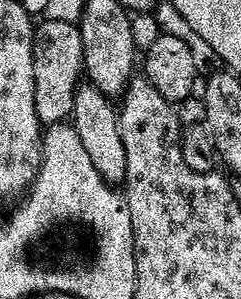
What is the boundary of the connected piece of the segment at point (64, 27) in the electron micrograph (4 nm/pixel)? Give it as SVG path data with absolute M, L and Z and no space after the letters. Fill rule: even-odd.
M56 19L40 22L32 33L32 56L36 63L35 109L41 124L47 127L63 123L73 116L76 91L84 73L84 59L79 24Z

